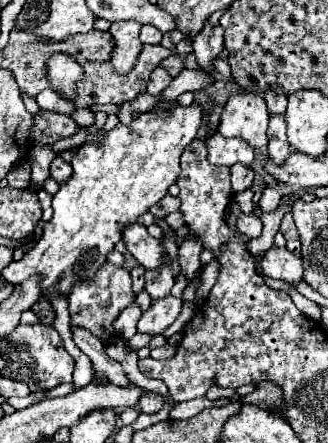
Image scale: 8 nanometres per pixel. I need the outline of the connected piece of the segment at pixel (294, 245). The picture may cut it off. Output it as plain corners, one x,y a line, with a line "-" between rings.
291,212
285,214
285,218
283,218
283,222
281,222
281,232
283,232
285,240
287,240
287,250
293,252
295,256
299,256
299,246
301,246
301,244
299,244
299,232
297,232
297,228
295,228
295,224
293,224

